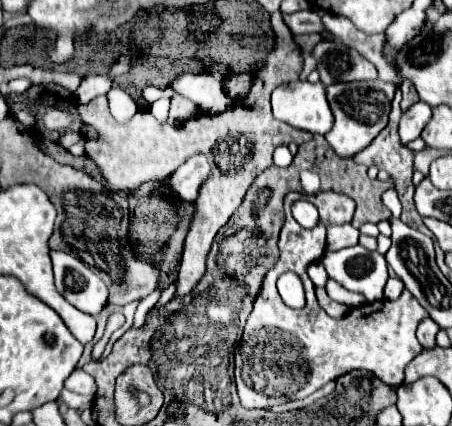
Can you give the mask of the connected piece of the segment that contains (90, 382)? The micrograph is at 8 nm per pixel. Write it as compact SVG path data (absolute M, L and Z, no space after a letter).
M76 369L68 379L66 379L66 389L74 391L74 393L82 393L82 395L94 395L96 393L96 383L94 379L84 373L82 369Z

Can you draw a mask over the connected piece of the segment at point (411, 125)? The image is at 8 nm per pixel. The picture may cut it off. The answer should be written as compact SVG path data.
M418 101L416 105L410 107L410 111L406 111L400 119L400 139L404 143L410 143L414 139L420 137L424 125L432 119L432 107L428 107L424 101Z

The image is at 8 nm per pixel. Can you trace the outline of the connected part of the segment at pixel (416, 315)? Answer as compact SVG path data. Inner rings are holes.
M292 191L284 197L284 209L286 209L286 223L280 231L280 241L278 241L280 259L274 265L274 269L268 271L268 275L262 283L262 289L254 301L254 309L246 321L242 341L236 349L238 355L234 357L236 359L236 385L238 385L238 395L240 395L242 405L248 409L266 409L270 405L280 405L280 403L288 403L294 399L302 399L302 397L314 393L316 389L320 389L322 385L326 385L328 381L336 379L338 375L348 373L350 369L368 369L368 371L374 371L388 385L402 385L406 365L422 351L422 347L416 339L416 327L424 317L428 317L428 311L410 295L408 289L404 289L396 301L382 299L382 301L374 301L374 303L364 303L362 307L352 307L348 311L348 315L344 315L342 319L332 319L318 305L316 295L314 295L314 283L306 277L306 267L324 255L326 229L334 223L348 223L352 219L354 201L348 195L332 193L332 191L320 191L316 195ZM298 199L306 199L312 205L316 205L316 209L320 213L320 221L314 229L304 229L294 221L294 217L290 213L290 205ZM286 271L298 273L304 283L304 291L306 291L306 307L304 309L286 307L276 291L276 279Z

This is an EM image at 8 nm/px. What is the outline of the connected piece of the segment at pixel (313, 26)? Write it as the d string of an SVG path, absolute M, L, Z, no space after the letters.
M296 11L296 13L282 13L284 23L288 25L288 29L294 35L302 35L302 33L320 33L324 31L320 17L316 11Z

